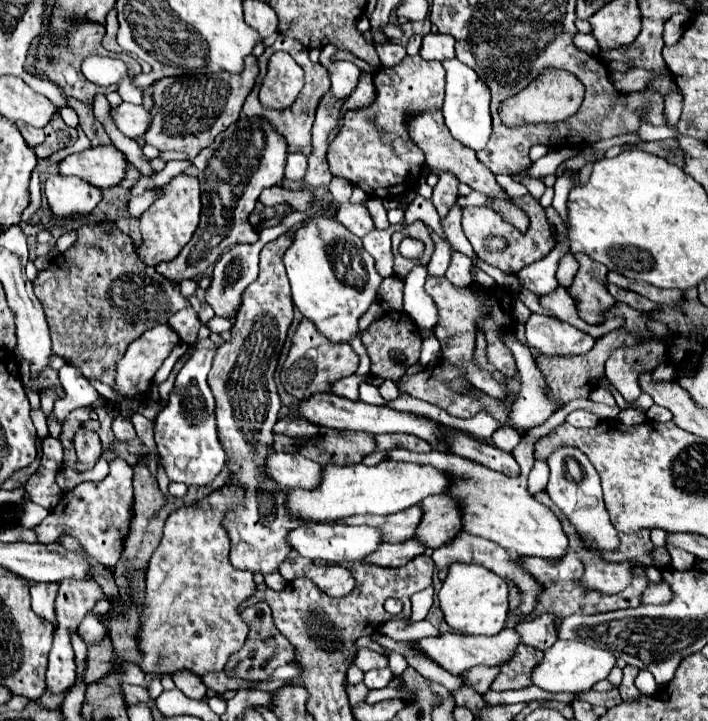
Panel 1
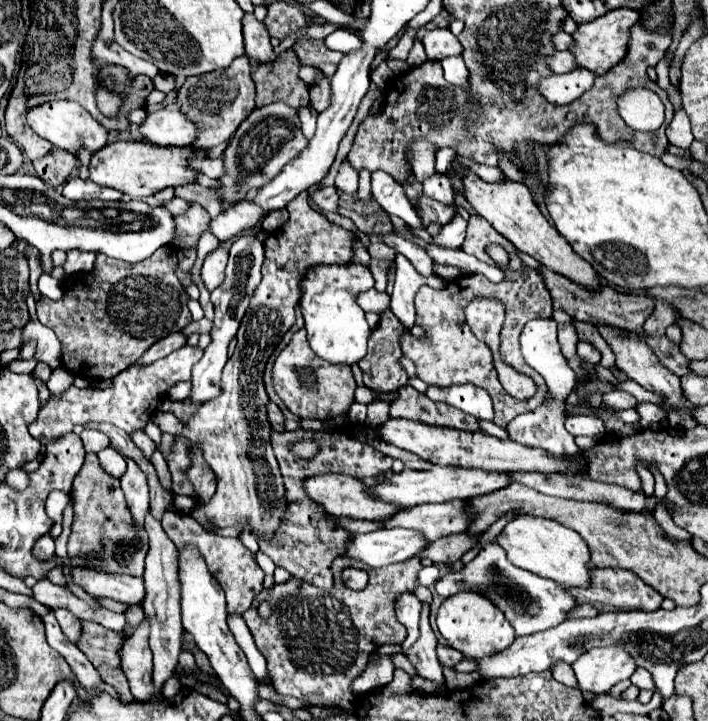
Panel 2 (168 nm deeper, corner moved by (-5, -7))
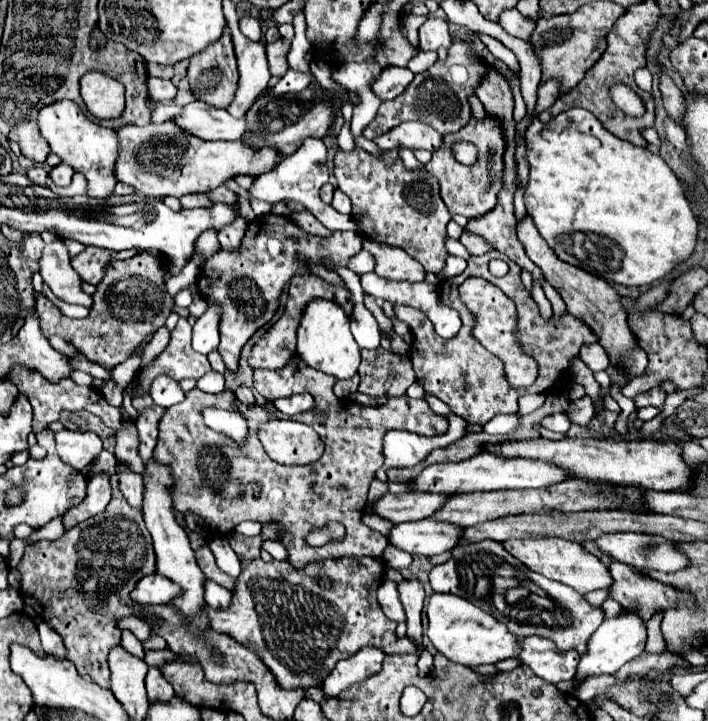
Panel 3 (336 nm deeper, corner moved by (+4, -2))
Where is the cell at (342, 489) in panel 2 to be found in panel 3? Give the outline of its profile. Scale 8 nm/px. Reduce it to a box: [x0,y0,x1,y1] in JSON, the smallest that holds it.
[372,493,446,523]

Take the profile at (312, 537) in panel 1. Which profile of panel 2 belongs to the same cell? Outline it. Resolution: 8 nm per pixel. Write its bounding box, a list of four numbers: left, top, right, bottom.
[345,528,429,568]

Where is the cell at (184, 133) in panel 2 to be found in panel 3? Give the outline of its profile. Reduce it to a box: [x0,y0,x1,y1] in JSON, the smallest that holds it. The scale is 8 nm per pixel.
[170,101,246,141]

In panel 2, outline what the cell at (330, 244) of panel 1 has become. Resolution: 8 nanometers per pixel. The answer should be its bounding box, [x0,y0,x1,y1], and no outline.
[301,262,373,364]

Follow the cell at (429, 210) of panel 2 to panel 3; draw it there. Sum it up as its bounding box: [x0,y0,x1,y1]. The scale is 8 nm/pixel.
[334,147,450,273]

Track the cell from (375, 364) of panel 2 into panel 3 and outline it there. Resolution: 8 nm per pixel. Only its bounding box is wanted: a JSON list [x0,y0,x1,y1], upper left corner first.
[358,347,416,397]

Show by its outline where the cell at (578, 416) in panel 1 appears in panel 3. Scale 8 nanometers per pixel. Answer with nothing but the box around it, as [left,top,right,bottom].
[540,413,570,433]

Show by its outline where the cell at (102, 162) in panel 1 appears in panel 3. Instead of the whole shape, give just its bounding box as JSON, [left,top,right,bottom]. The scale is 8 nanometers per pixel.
[116,123,280,197]

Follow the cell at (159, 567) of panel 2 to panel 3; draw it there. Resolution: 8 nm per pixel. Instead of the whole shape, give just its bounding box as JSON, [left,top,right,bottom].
[116,467,144,511]

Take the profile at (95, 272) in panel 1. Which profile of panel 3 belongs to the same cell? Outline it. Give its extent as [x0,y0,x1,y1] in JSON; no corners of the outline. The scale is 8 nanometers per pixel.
[36,253,174,369]

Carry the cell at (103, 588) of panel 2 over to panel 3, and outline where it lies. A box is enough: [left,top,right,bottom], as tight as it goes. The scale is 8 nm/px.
[130,573,180,605]

